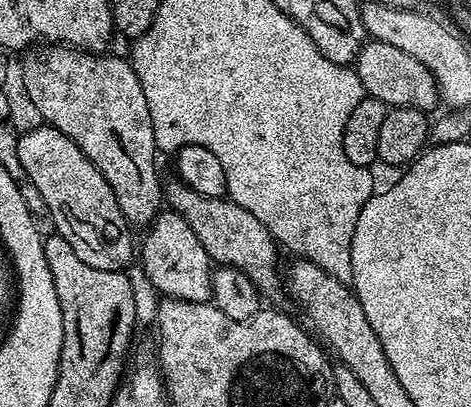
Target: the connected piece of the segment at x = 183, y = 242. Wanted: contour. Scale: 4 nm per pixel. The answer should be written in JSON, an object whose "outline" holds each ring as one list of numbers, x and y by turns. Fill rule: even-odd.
{"outline":[[161,210,143,235,144,244,138,247,138,263,140,259,145,277,161,291,161,296,191,303,207,303,211,300,214,264,208,258,202,241,194,237,194,229,190,229,178,212]]}

